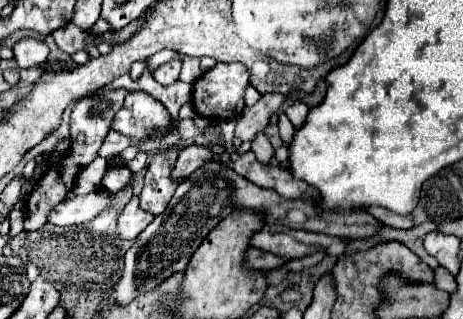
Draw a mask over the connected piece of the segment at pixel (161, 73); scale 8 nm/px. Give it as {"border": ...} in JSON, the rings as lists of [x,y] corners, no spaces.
{"border":[[[172,59],[164,65],[160,65],[156,71],[154,71],[154,79],[160,83],[160,85],[172,85],[174,81],[178,81],[178,75],[180,75],[180,59]]]}

